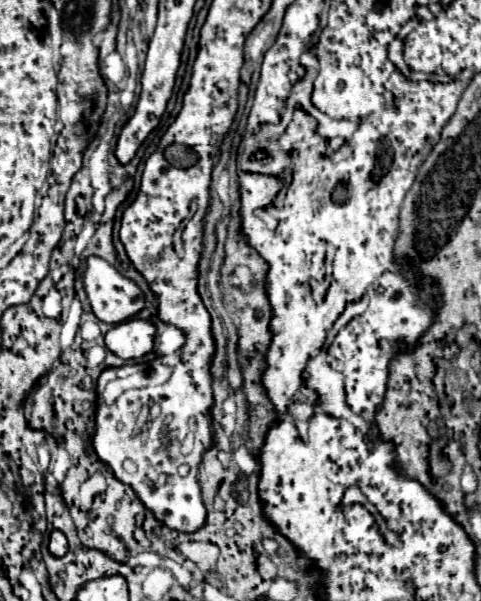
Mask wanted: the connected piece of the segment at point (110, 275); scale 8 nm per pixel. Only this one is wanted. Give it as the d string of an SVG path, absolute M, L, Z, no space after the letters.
M88 256L86 258L86 268L84 268L84 290L90 300L92 312L98 320L106 324L120 324L134 314L138 314L144 308L144 294L142 290L128 278L124 278L116 268L112 268L106 260L98 256Z

